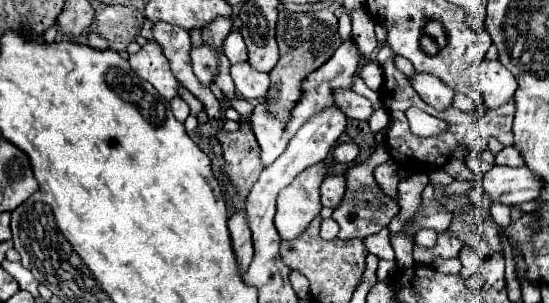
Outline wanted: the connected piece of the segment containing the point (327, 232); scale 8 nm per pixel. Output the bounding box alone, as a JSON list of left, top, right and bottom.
[321,218,337,240]

